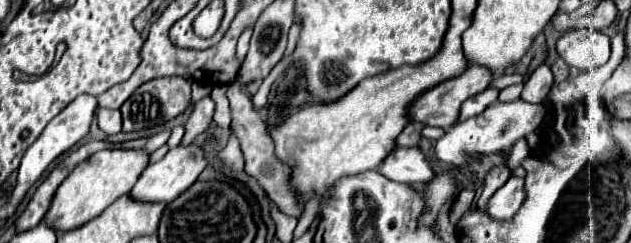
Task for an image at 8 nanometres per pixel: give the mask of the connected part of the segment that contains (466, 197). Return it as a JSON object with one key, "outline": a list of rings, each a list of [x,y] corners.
{"outline":[[[462,189],[462,191],[458,193],[458,197],[454,199],[454,203],[452,203],[452,209],[450,209],[450,223],[452,223],[454,227],[458,227],[458,219],[460,219],[466,211],[470,211],[472,205],[474,205],[474,191]]]}

